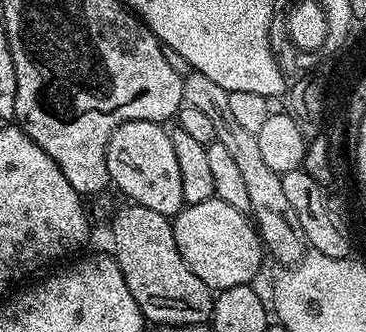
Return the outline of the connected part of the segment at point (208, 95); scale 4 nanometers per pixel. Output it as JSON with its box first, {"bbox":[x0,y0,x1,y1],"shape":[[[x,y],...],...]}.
{"bbox":[183,72,307,267],"shape":[[[194,72],[183,80],[184,105],[194,106],[202,110],[211,120],[211,128],[217,133],[216,141],[223,143],[231,152],[235,165],[239,167],[239,173],[247,187],[247,200],[249,201],[248,211],[251,213],[251,221],[257,228],[257,235],[261,238],[262,247],[274,258],[281,262],[282,267],[293,266],[307,252],[307,243],[303,236],[303,227],[295,216],[295,211],[287,201],[287,195],[283,193],[283,180],[281,175],[271,172],[271,168],[263,160],[259,153],[259,140],[255,134],[246,132],[235,120],[231,120],[229,102],[227,96],[229,91],[219,88],[211,76],[203,76]]]}

